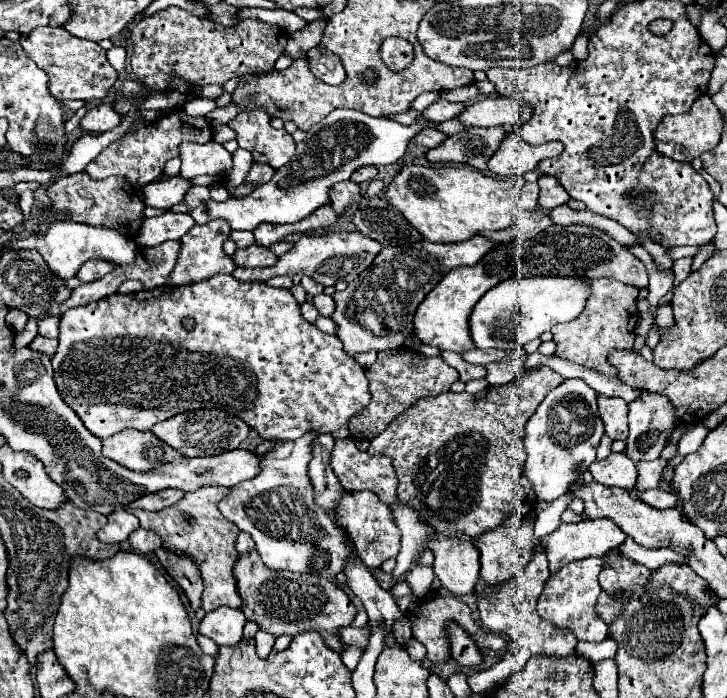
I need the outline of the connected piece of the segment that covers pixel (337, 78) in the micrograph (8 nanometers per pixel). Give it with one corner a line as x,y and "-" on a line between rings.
321,46
311,48
307,52
307,62
309,62
309,70
313,72
313,76
323,80
325,84
341,84
345,80
341,58
331,50
325,50

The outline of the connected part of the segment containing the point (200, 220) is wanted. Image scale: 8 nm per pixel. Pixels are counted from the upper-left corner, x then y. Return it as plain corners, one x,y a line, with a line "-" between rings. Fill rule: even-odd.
333,110
325,120
317,122
303,142
297,144
297,152
289,164
275,170
269,184
261,184
249,196
225,202
209,200
197,206
191,216
197,224
205,224
215,218
225,218
233,230
255,230
261,222
271,224
295,224
329,204
329,188
337,182
345,182
357,168
393,164
401,158
409,142
427,126
402,125
386,117
375,118
357,110

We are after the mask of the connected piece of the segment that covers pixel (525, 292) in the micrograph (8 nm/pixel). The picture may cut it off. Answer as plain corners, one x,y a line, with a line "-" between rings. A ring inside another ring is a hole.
531,276
531,278
509,278
493,286
473,308
471,314
471,336
477,348
499,348
513,350
517,344
525,346
527,342
539,338
543,332
551,330
555,324
569,322
583,312
589,298
589,280
585,276

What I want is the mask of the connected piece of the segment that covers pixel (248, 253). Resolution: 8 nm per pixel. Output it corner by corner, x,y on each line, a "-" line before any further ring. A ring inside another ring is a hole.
249,246
243,250
237,250
233,256
233,262
237,266
245,266
245,268
257,268
257,266
273,266
277,262
277,256
263,246

